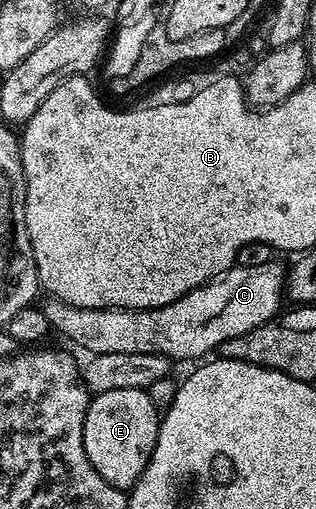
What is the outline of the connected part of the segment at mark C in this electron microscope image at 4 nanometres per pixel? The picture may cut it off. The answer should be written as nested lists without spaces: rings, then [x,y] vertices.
[[[278,260],[257,268],[235,264],[220,277],[180,296],[180,300],[151,310],[76,308],[58,298],[41,303],[40,309],[48,316],[48,324],[55,335],[63,334],[68,341],[83,346],[90,356],[108,352],[148,352],[171,360],[202,360],[213,355],[224,340],[244,336],[244,332],[260,328],[260,324],[280,313],[284,306],[287,273],[287,267],[282,267]]]

